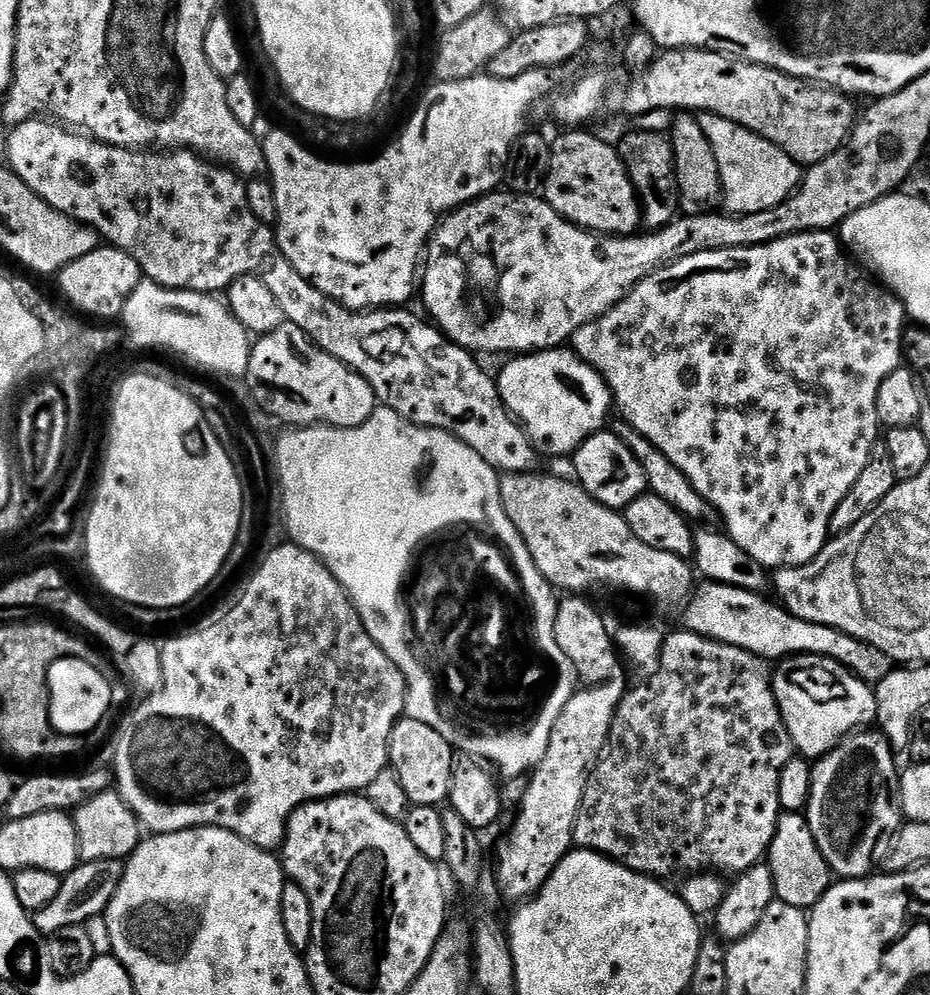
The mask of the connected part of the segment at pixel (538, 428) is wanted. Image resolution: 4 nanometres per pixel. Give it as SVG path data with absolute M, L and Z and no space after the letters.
M561 346L545 352L530 352L517 355L504 369L496 380L496 389L500 392L502 402L508 407L512 419L520 421L528 437L536 446L537 453L548 456L571 457L595 432L601 431L608 420L608 415L614 412L612 391L581 356Z

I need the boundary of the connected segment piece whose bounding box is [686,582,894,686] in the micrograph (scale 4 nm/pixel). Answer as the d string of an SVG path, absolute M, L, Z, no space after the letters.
M711 582L702 584L701 588L699 585L695 589L694 599L687 605L687 631L723 644L738 646L768 662L779 662L790 656L825 656L838 662L843 668L849 668L859 680L869 686L879 684L893 670L894 661L882 654L882 650L830 626L791 616L779 603L771 599L768 601L767 595L732 585Z

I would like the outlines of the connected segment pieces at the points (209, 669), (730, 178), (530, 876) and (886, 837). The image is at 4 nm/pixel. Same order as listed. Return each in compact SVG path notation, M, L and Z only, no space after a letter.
M291 542L277 544L267 550L269 552L265 554L264 561L249 578L240 601L225 616L217 615L211 622L195 630L173 635L165 639L168 641L163 641L160 653L164 681L160 689L145 695L141 699L144 701L120 724L120 733L116 736L114 788L149 833L181 832L187 828L221 828L238 834L238 838L262 850L275 853L284 843L284 829L294 810L312 800L363 793L370 782L374 782L374 777L389 767L390 738L394 726L404 716L406 702L407 684L402 672L383 653L378 643L370 638L348 591L317 556Z
M705 115L702 123L718 158L722 204L731 215L758 214L758 210L770 210L783 204L799 188L801 165L795 164L777 144L721 116Z
M613 678L605 684L581 687L563 707L551 731L546 756L531 773L528 793L520 800L520 813L512 824L512 833L500 848L498 883L505 901L524 902L535 896L573 847L572 831L588 774L604 754L614 714L625 691L626 684Z
M857 730L845 736L840 743L812 764L810 798L806 815L808 825L818 842L822 858L832 867L837 877L845 880L861 880L863 876L873 875L872 868L881 863L892 848L892 842L902 827L900 811L900 777L896 768L897 753L892 744L879 730Z

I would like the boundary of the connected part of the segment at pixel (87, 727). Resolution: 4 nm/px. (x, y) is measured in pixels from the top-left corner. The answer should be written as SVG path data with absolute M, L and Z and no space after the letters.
M66 658L54 662L48 671L48 713L52 727L68 736L92 734L104 720L112 704L112 688L108 680L96 669L95 663Z

